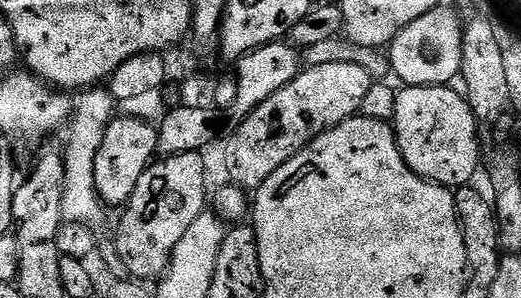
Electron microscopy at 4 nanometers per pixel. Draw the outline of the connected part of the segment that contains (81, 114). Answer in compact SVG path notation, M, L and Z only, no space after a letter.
M95 85L81 90L80 97L75 98L73 115L68 125L66 134L66 149L62 151L65 181L63 187L63 199L61 215L64 223L76 223L94 227L104 217L104 205L98 195L95 181L96 154L104 141L104 134L111 120L115 118L117 100L114 100L110 90L104 85Z

